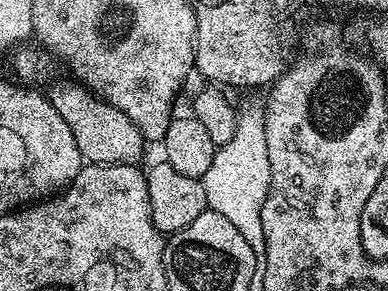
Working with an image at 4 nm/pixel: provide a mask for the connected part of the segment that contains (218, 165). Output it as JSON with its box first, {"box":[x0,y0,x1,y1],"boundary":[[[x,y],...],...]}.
{"box":[203,103,271,262],"boundary":[[[260,103],[240,105],[237,125],[231,142],[218,147],[211,166],[207,166],[203,177],[205,193],[209,203],[208,211],[223,214],[255,254],[258,262],[265,258],[263,238],[263,202],[271,186],[271,161],[267,158],[267,132],[265,130],[265,110]]]}

